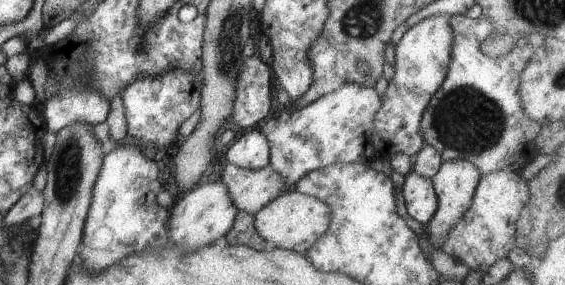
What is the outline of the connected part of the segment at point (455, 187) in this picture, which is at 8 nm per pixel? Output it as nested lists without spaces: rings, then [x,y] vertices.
[[[443,161],[439,170],[433,175],[432,183],[437,195],[438,207],[433,218],[425,225],[430,244],[435,250],[443,251],[444,240],[452,226],[458,221],[464,212],[467,212],[472,203],[472,196],[481,180],[479,169],[469,161]]]

